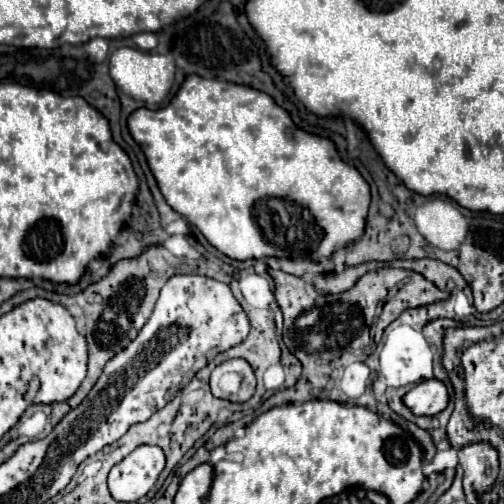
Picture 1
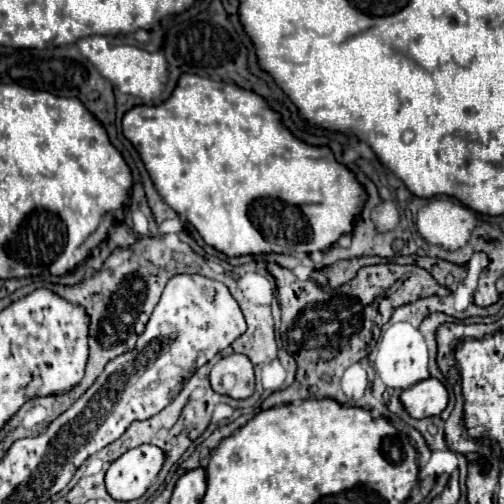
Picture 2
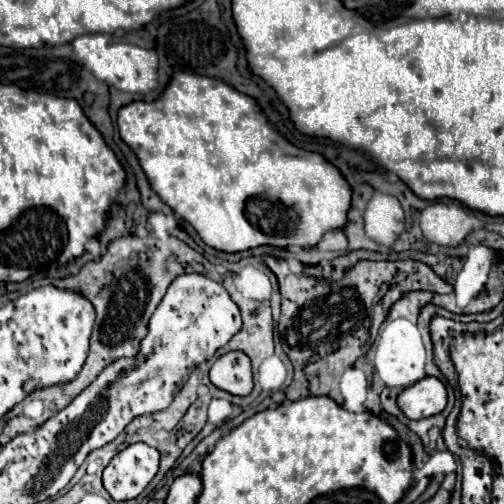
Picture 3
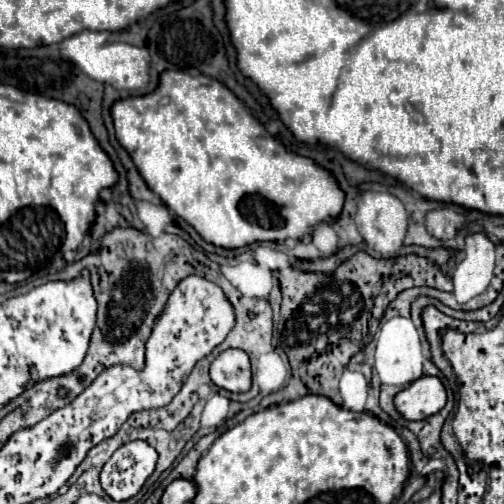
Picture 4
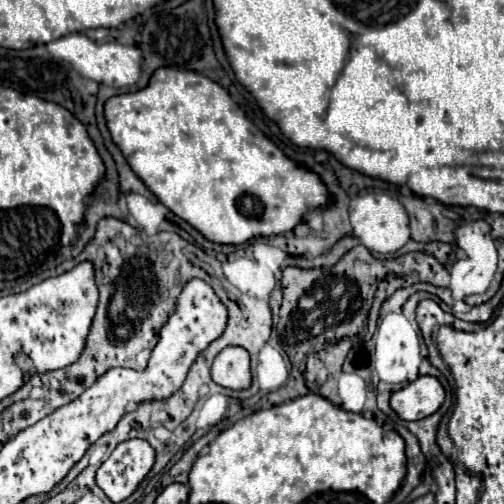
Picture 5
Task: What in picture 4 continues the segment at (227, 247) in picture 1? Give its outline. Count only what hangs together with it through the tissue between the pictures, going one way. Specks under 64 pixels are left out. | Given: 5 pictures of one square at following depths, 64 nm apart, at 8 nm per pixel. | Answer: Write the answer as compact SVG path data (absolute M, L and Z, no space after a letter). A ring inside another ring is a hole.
M166 70L152 94L118 100L112 106L112 118L118 142L132 156L148 188L208 244L232 250L254 242L304 240L306 236L314 236L318 224L340 218L346 194L332 172L318 166L312 158L284 148L284 144L268 134L260 120L246 110L240 98L214 78Z

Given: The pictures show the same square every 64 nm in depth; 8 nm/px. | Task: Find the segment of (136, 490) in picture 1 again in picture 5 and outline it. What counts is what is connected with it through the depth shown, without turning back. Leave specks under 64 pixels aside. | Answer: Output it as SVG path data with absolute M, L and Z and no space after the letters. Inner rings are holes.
M134 438L116 446L110 458L98 468L96 484L112 502L122 502L146 478L154 466L154 450L146 440Z

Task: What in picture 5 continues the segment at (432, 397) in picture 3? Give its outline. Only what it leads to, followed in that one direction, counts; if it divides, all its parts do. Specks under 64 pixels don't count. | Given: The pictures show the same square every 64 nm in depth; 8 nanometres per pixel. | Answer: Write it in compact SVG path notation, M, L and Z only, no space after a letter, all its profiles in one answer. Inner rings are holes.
M418 376L390 398L392 410L402 420L422 420L434 414L444 402L444 388L434 376Z

